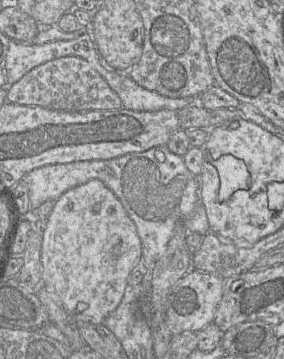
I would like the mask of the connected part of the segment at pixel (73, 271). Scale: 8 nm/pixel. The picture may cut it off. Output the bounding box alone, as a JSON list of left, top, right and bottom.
[41,179,142,324]

